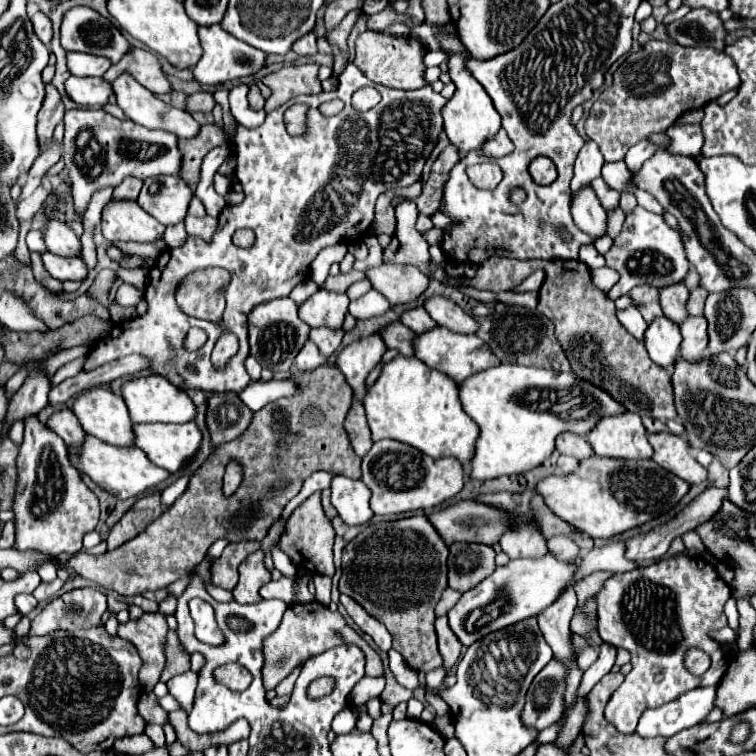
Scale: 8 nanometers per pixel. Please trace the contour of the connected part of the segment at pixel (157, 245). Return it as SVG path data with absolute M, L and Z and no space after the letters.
M163 238L160 239L160 241L142 243L142 245L138 245L138 243L114 243L114 245L118 245L120 249L124 249L124 253L142 255L142 257L148 255L148 257L154 259L156 259L162 251L168 248Z

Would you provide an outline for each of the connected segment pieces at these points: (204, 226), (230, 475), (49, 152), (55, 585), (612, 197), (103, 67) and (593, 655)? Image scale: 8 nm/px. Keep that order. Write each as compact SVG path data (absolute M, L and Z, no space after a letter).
M188 215L188 217L184 219L184 225L186 225L188 235L202 237L204 241L210 242L210 237L214 235L214 229L218 227L218 221L216 221L214 217L210 217L210 215L206 215L206 217L202 217L202 219Z
M230 463L226 467L226 475L224 475L224 495L232 495L236 491L236 487L242 481L242 469L238 467L238 463Z
M61 122L56 126L51 142L46 146L45 151L41 152L30 168L28 179L22 187L22 193L16 200L17 204L40 186L42 176L59 161L63 137L64 123Z
M54 579L52 583L40 583L38 589L34 591L34 597L38 601L48 601L48 599L52 599L60 591L62 585L64 585L64 581L60 581L60 579Z
M598 177L596 181L592 181L592 189L596 191L596 195L598 195L598 199L600 199L600 203L602 203L602 207L604 207L606 211L612 211L612 209L618 207L620 193L614 191L612 187L608 187L602 177Z
M68 53L68 69L78 77L102 77L110 67L110 61L104 57L94 57L90 53Z
M580 649L578 651L578 667L586 671L598 659L598 649Z

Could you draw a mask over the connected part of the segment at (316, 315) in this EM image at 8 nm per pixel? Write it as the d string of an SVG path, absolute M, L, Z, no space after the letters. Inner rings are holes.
M318 291L306 301L298 315L304 323L310 327L328 327L328 329L340 329L344 323L344 315L348 311L350 299L348 295L330 293L330 291Z

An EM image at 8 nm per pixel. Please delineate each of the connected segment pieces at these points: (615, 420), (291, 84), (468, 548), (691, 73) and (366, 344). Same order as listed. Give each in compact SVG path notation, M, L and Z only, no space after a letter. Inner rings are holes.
M624 413L614 417L604 417L590 433L588 441L598 457L614 457L614 459L650 459L654 453L648 443L648 431L642 425L642 419L636 413Z
M306 63L306 65L294 65L294 67L284 67L272 75L266 75L262 79L264 85L272 89L270 99L264 105L264 111L270 113L290 101L296 95L312 95L320 93L320 81L318 81L318 65Z
M452 543L448 555L448 585L460 593L494 573L494 549L478 543Z
M650 41L642 51L630 53L618 67L614 83L592 105L586 119L586 133L598 143L606 161L620 161L646 135L666 131L682 113L704 107L722 93L738 87L736 65L726 53L706 47L682 47L670 41Z
M370 335L360 341L354 341L352 345L344 347L338 353L336 365L344 373L348 385L352 387L356 401L364 401L366 377L382 361L384 351L386 351L386 343L382 341L382 337Z

